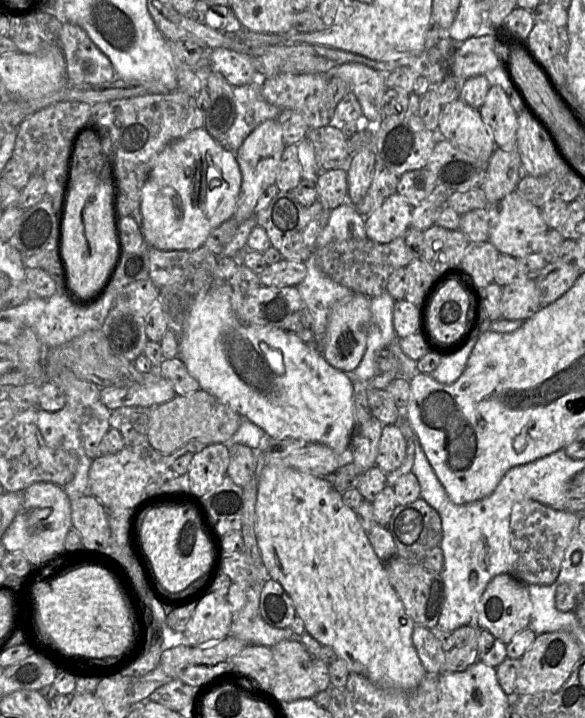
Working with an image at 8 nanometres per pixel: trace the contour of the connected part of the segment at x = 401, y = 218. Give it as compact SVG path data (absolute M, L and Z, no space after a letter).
M400 194L389 196L378 209L365 217L367 239L384 244L402 237L411 227L412 209L413 206Z

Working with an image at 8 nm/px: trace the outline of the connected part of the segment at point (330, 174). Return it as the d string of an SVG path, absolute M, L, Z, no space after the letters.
M342 169L321 171L316 180L319 202L330 210L348 202L347 173Z

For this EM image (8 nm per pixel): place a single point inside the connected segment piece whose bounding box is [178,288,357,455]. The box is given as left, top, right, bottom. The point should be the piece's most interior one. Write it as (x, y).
(270, 377)

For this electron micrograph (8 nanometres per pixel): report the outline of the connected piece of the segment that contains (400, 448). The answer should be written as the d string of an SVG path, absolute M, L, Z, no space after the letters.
M396 424L384 425L375 466L386 473L398 469L406 458L408 442Z

